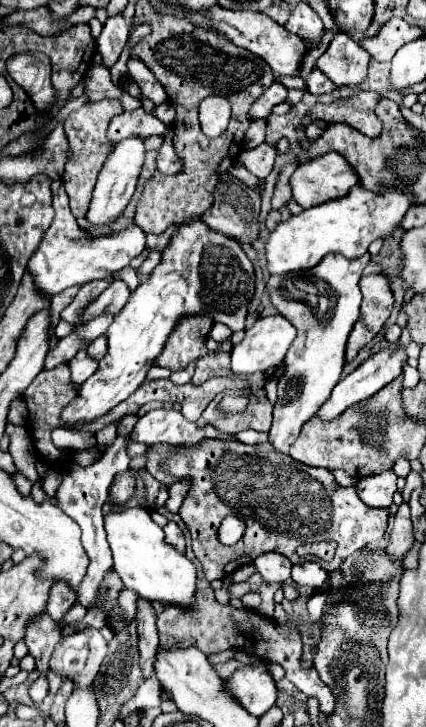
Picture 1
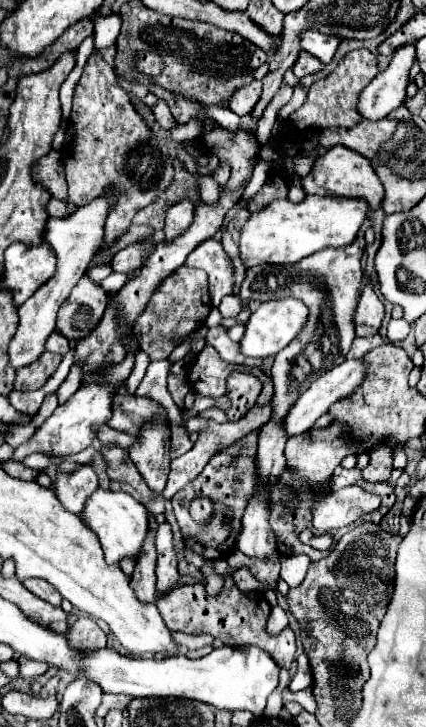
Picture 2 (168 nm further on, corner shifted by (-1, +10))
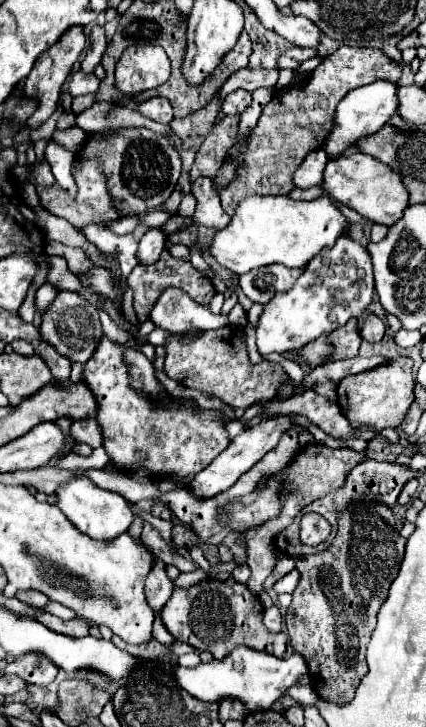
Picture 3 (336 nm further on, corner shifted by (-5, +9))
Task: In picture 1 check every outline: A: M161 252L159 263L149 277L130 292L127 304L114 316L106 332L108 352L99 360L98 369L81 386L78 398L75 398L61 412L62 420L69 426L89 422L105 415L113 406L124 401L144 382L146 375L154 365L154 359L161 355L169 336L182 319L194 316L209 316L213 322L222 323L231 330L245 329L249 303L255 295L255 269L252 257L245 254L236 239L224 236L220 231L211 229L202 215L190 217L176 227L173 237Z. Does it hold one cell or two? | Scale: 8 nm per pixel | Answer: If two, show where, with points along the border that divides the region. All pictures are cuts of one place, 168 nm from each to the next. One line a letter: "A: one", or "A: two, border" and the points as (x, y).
A: one

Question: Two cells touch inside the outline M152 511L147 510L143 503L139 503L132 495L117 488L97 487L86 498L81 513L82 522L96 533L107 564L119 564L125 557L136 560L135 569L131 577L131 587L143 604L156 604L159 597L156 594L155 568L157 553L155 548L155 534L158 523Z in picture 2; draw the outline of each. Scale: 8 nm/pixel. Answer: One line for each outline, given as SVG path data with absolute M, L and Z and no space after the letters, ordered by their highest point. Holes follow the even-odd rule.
M98 486L86 498L81 519L86 527L98 536L107 564L119 564L125 557L137 560L141 556L141 545L146 538L149 518L147 507L136 501L132 495L117 488Z
M147 510L149 522L144 544L141 545L141 556L136 560L135 569L131 577L131 587L136 592L139 601L143 604L156 604L159 597L156 594L155 568L157 553L155 548L155 534L158 523L155 514Z

